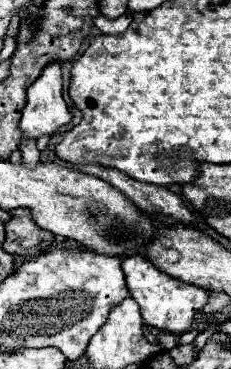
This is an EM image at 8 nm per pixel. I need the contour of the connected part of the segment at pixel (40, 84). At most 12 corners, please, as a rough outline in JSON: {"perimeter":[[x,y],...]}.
{"perimeter":[[60,64],[28,88],[20,130],[52,136],[72,114],[62,98]]}

